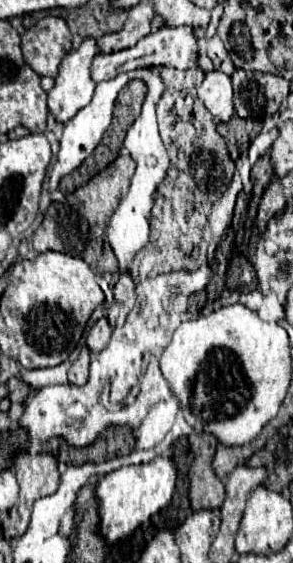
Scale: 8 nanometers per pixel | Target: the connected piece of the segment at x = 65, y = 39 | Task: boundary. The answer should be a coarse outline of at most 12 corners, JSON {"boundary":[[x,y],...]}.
{"boundary":[[46,16],[22,36],[24,60],[38,76],[58,76],[72,36]]}

